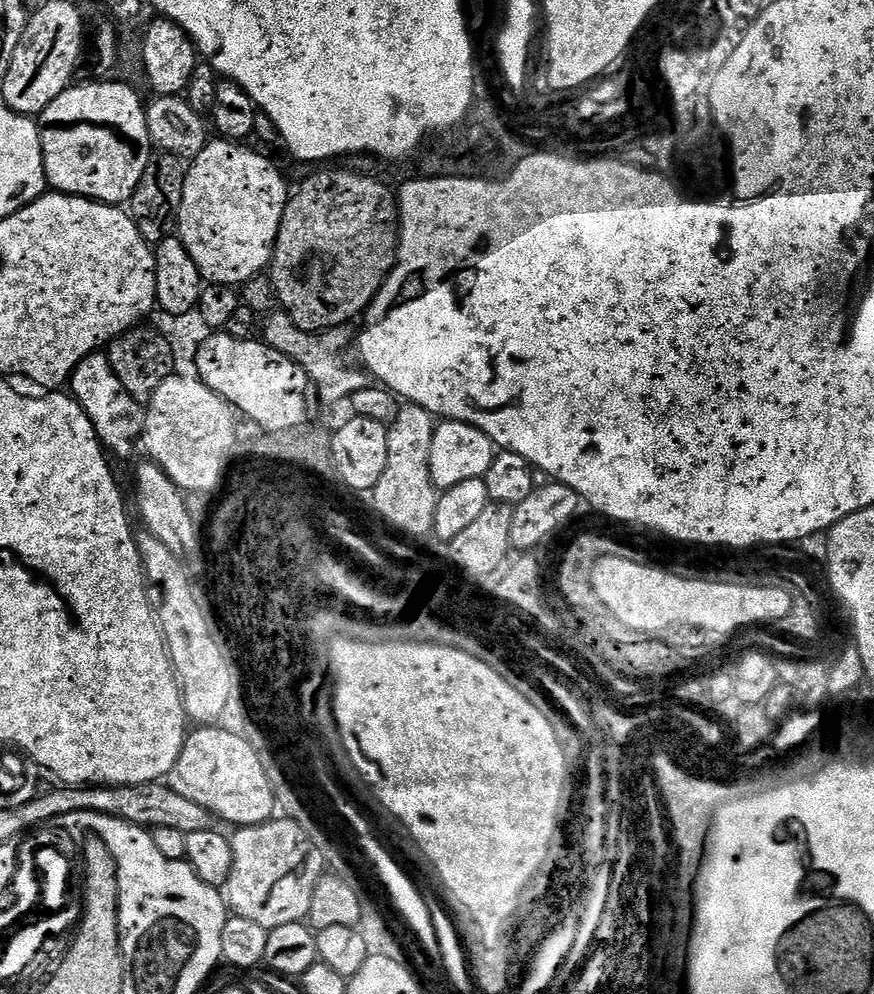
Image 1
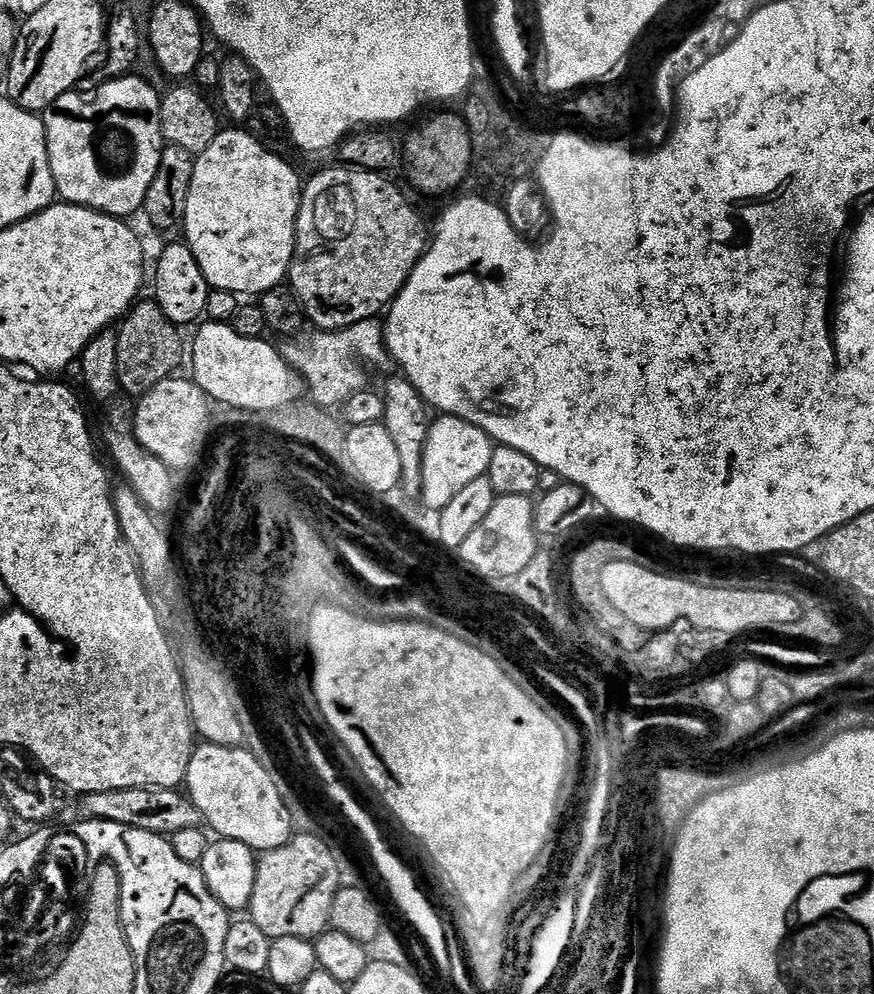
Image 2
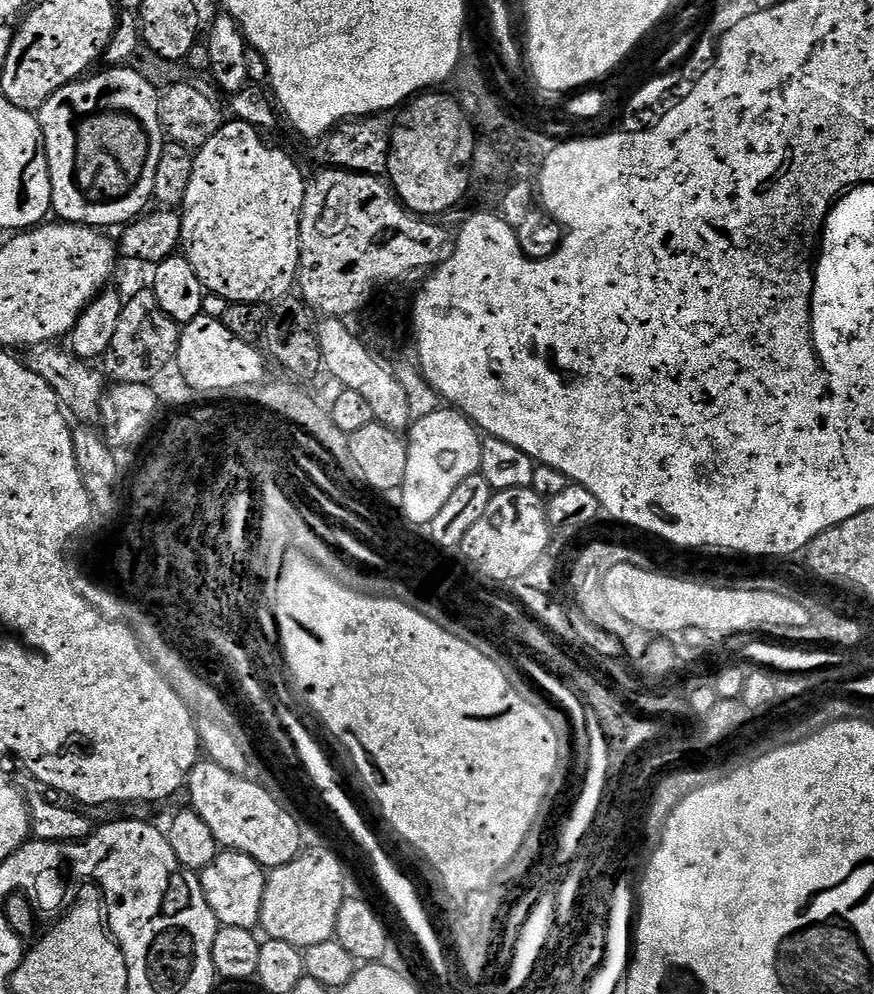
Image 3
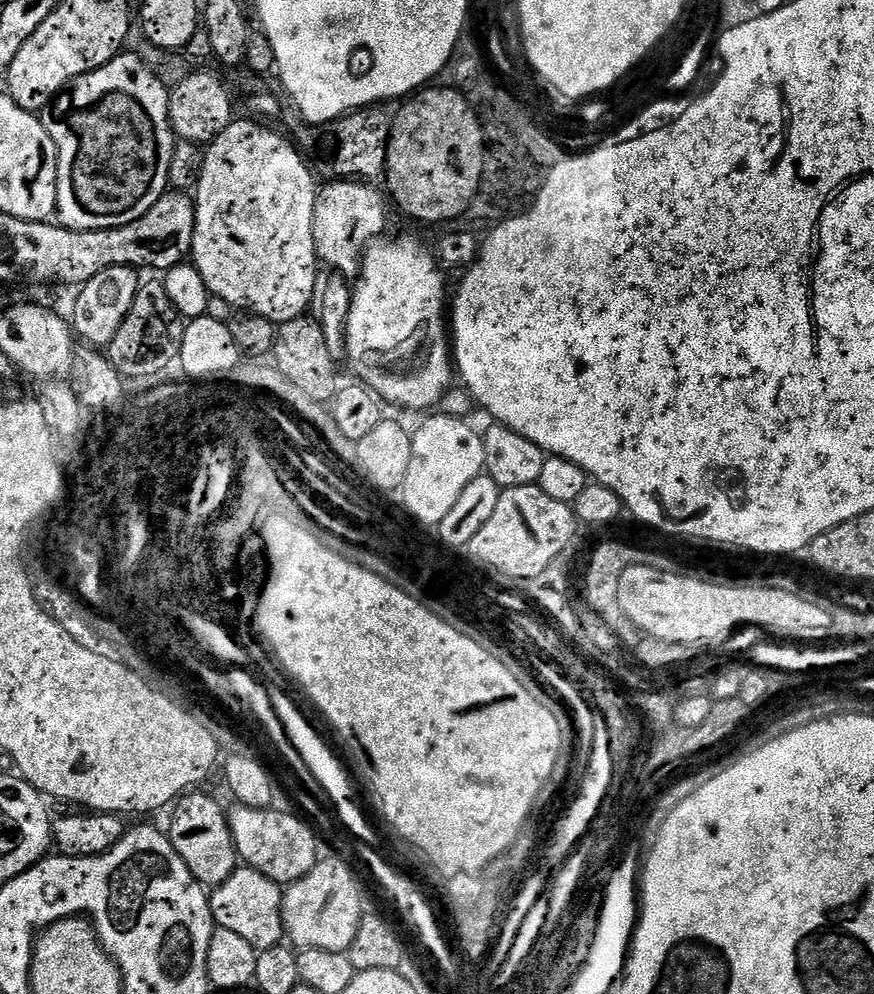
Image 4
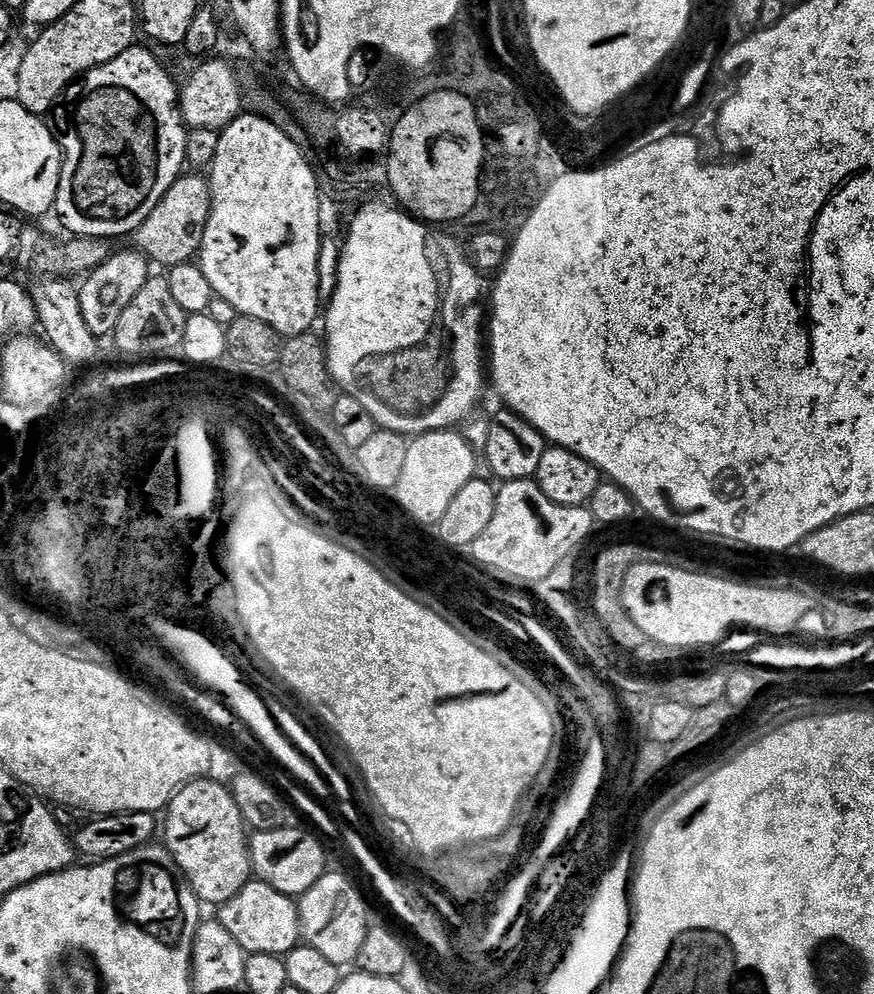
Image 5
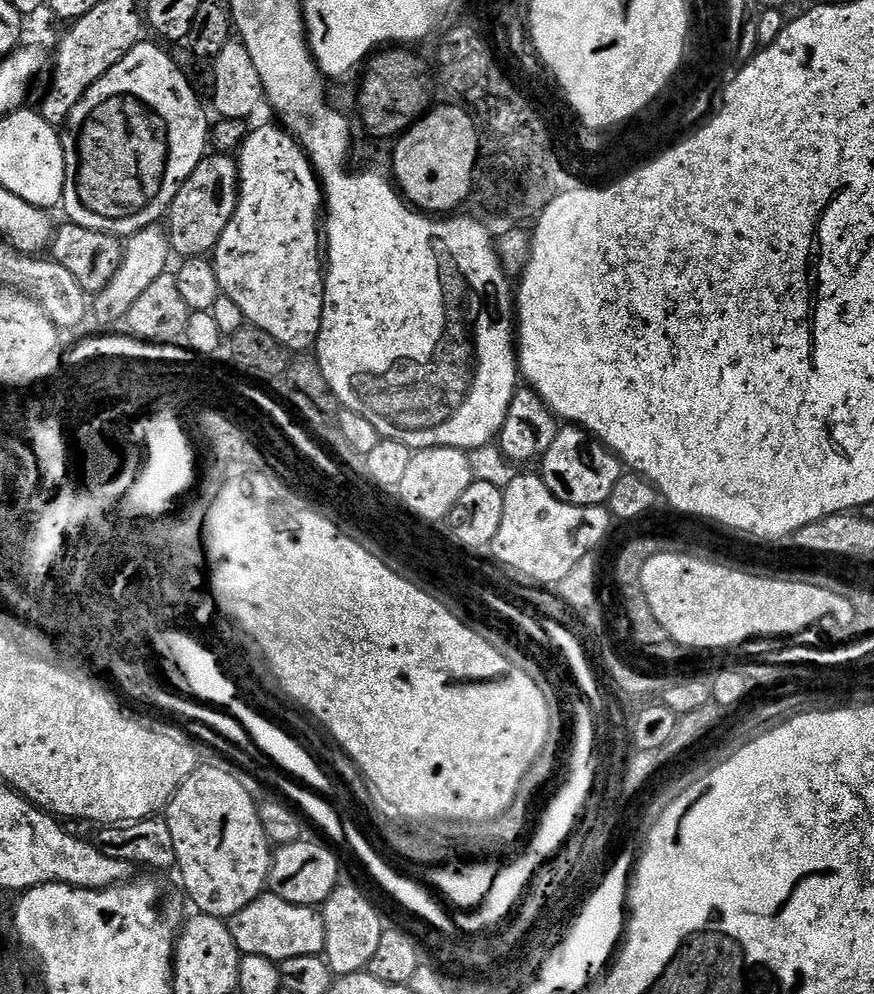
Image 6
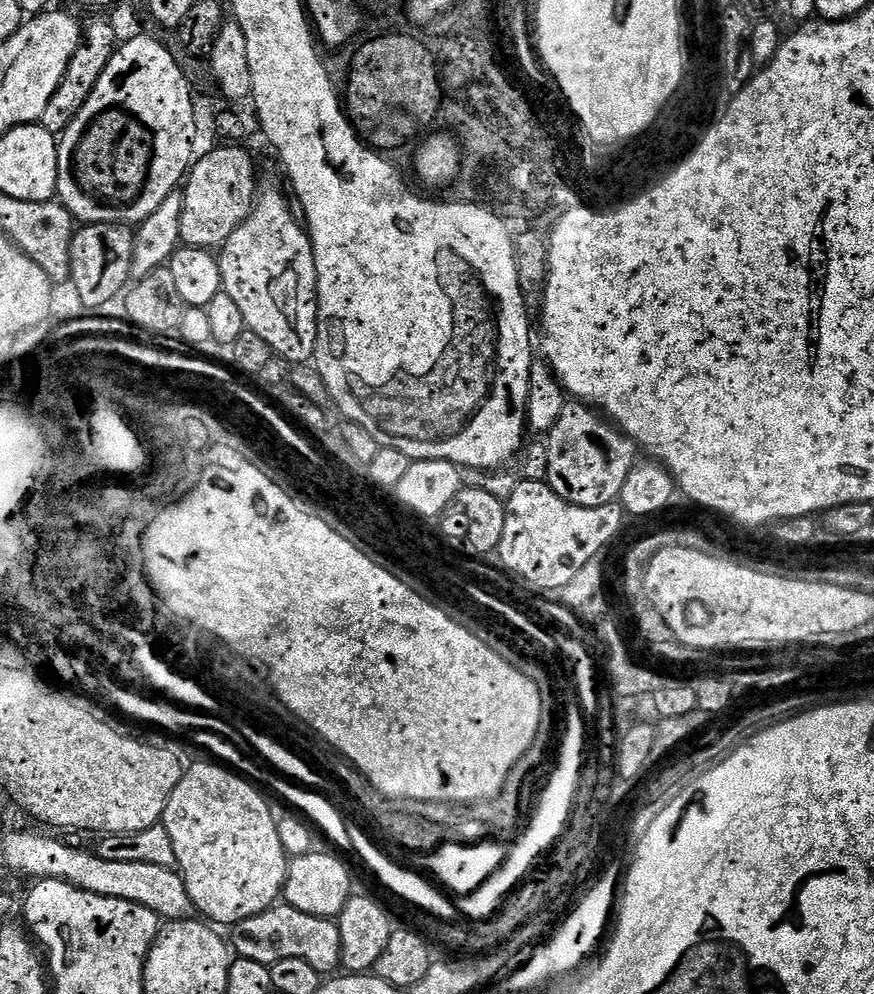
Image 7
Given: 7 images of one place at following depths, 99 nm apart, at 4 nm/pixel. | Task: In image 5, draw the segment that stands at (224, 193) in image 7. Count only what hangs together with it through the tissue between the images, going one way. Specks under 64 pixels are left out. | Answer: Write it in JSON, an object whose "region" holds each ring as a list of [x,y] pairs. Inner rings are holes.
{"region":[[[181,175],[179,180],[166,190],[162,202],[150,210],[150,218],[142,222],[136,231],[131,233],[135,251],[147,256],[153,265],[165,264],[165,269],[171,270],[179,264],[186,264],[197,259],[202,242],[202,234],[206,230],[206,222],[210,218],[212,209],[212,189],[202,175]]]}

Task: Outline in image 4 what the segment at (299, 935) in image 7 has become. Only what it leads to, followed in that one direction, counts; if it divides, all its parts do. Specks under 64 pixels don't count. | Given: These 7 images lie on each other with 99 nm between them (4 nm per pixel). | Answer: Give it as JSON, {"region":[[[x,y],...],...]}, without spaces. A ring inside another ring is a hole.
{"region":[[[247,866],[237,867],[226,882],[211,889],[208,905],[212,911],[212,923],[216,928],[225,928],[240,935],[257,950],[277,947],[286,936],[281,916],[282,896],[281,885],[266,878],[266,874]]]}

